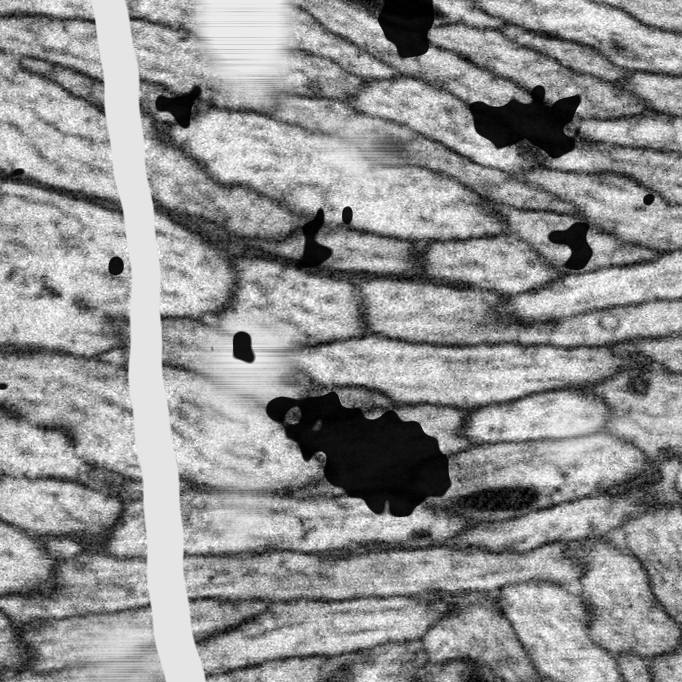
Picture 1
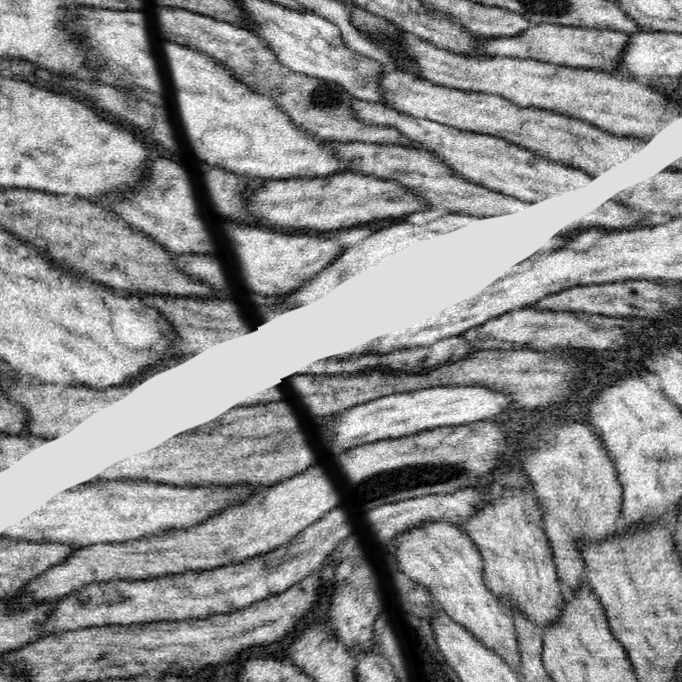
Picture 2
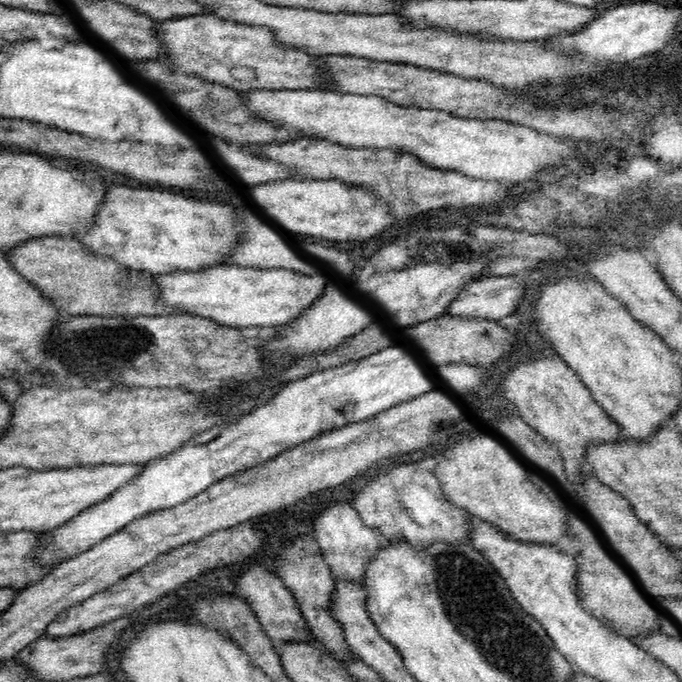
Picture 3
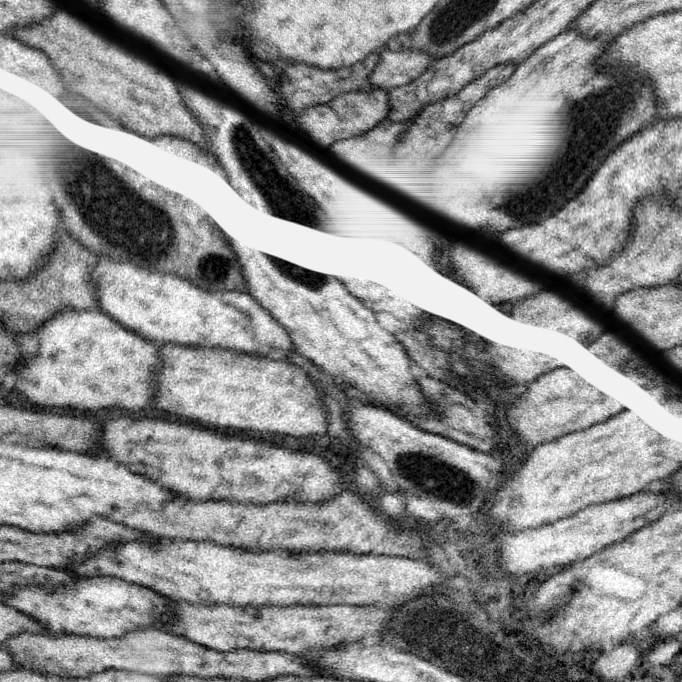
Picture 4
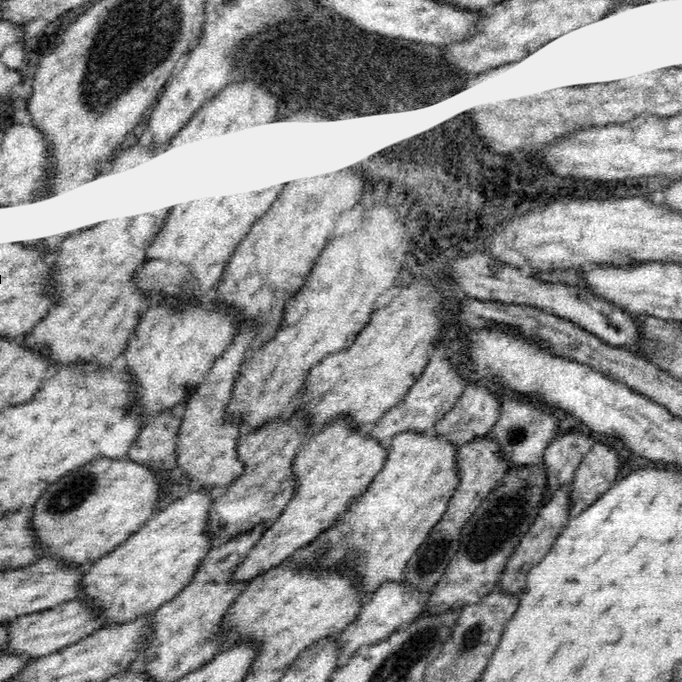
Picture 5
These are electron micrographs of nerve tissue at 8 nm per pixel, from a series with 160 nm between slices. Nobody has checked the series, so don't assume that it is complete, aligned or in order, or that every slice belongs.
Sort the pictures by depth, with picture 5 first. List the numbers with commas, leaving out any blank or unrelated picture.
5, 4, 3, 2, 1

